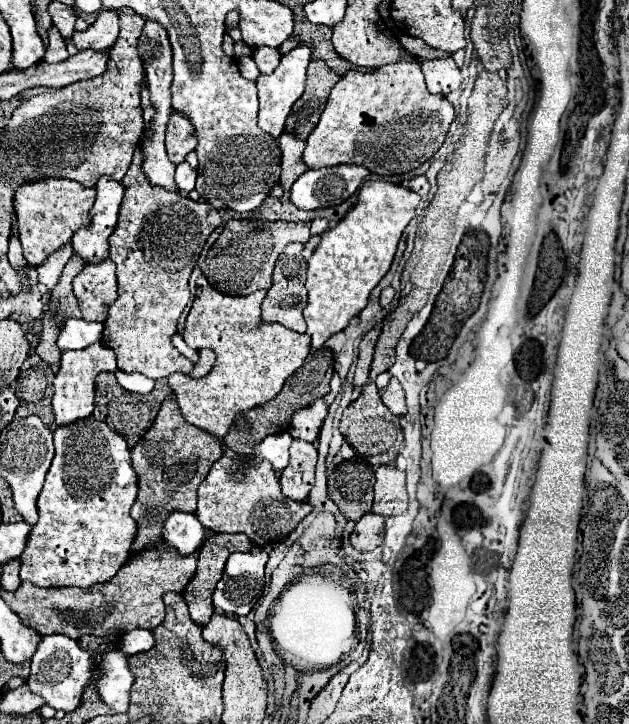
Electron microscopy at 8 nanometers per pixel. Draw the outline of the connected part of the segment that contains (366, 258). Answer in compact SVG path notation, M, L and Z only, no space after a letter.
M370 180L362 186L356 206L334 228L322 234L320 244L316 246L312 258L308 260L308 278L306 278L308 304L304 308L304 320L308 324L306 334L312 338L312 348L320 348L332 334L344 330L350 318L358 316L366 308L372 288L386 276L392 264L400 236L408 226L408 222L414 218L414 210L418 202L420 202L420 196L416 192L410 192L410 188L390 184L384 180L378 180L378 182Z

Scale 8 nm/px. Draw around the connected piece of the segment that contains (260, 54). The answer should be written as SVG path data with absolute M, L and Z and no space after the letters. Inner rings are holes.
M262 46L262 48L256 48L256 50L254 50L252 58L254 58L254 62L258 64L258 68L260 68L262 74L270 74L270 70L280 64L282 54L280 54L276 48Z

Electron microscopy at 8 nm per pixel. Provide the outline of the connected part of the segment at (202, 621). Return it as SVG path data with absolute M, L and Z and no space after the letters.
M210 534L202 548L200 548L200 558L198 558L198 568L196 568L196 574L194 578L188 582L188 586L184 588L184 598L186 598L186 604L190 608L190 616L196 624L200 626L206 626L210 622L210 616L214 612L214 604L212 604L212 594L214 594L214 588L218 584L218 580L222 578L222 568L228 560L230 554L234 552L250 552L252 550L252 542L250 538L246 538L244 534Z

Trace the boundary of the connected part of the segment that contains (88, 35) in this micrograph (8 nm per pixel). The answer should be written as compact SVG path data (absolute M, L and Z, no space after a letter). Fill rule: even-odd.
M102 10L88 30L74 32L74 44L78 50L108 50L118 40L118 12Z

